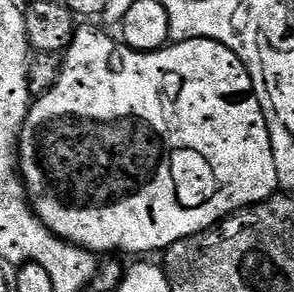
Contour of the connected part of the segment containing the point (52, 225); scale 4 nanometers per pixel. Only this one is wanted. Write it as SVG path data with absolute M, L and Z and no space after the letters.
M82 26L73 34L71 45L63 52L59 81L55 81L55 85L45 95L32 100L29 115L21 126L17 157L25 194L29 197L33 214L41 218L51 233L101 257L105 257L108 251L137 255L133 257L149 257L152 251L164 252L166 247L175 245L175 241L208 231L244 207L253 207L278 194L275 153L271 149L265 114L259 105L259 97L253 92L251 77L235 52L227 49L227 45L210 39L192 39L186 43L166 45L158 51L135 51L125 43L104 35L109 34L104 30L101 31Z

